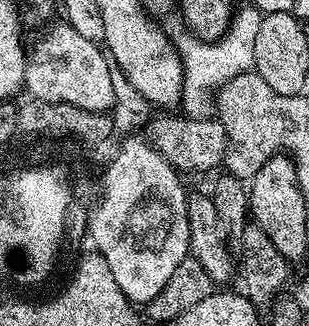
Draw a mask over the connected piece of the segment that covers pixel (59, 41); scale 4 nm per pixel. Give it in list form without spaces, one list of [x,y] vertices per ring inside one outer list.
[[[59,25],[38,44],[29,48],[26,57],[25,90],[35,99],[76,105],[89,111],[109,112],[115,106],[110,73],[105,57],[107,52],[98,43],[80,37],[76,29]]]

